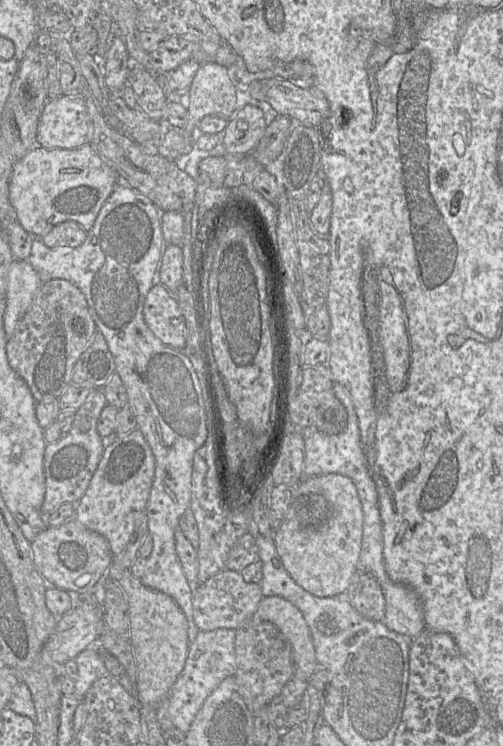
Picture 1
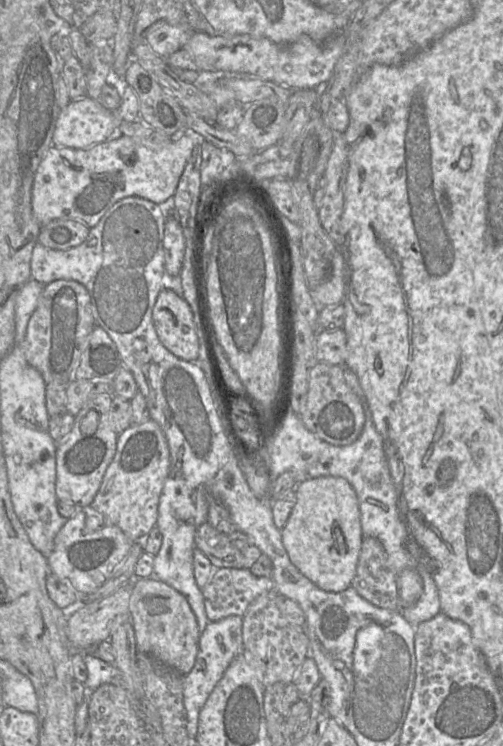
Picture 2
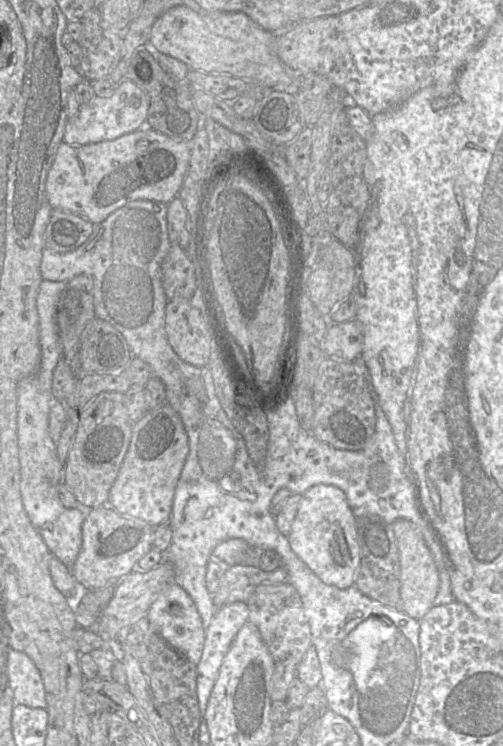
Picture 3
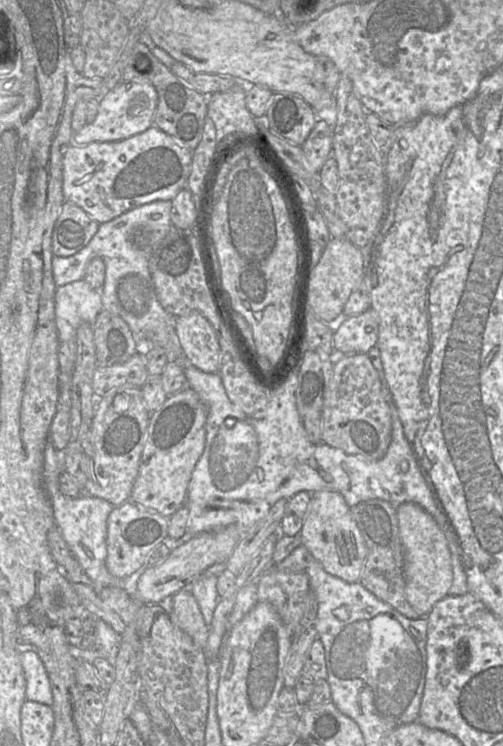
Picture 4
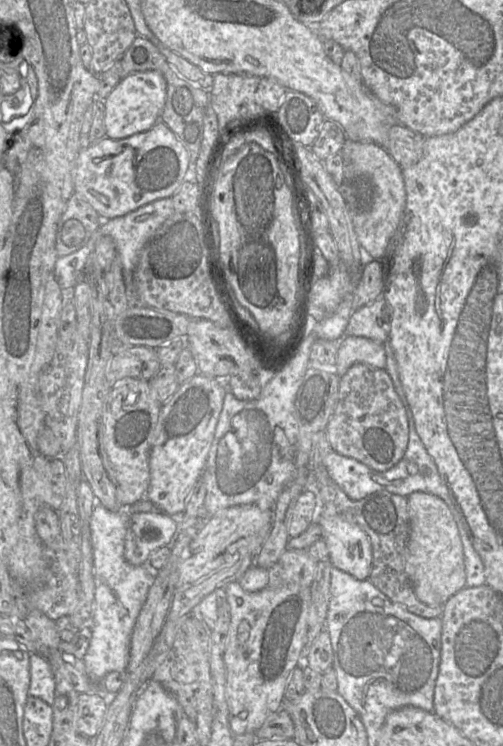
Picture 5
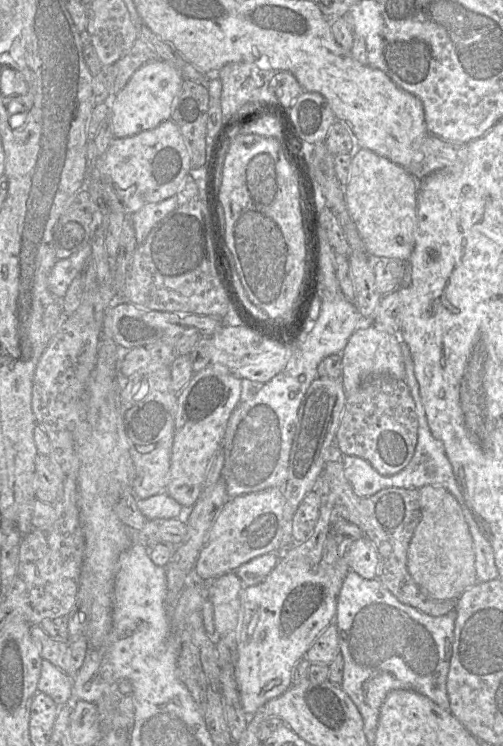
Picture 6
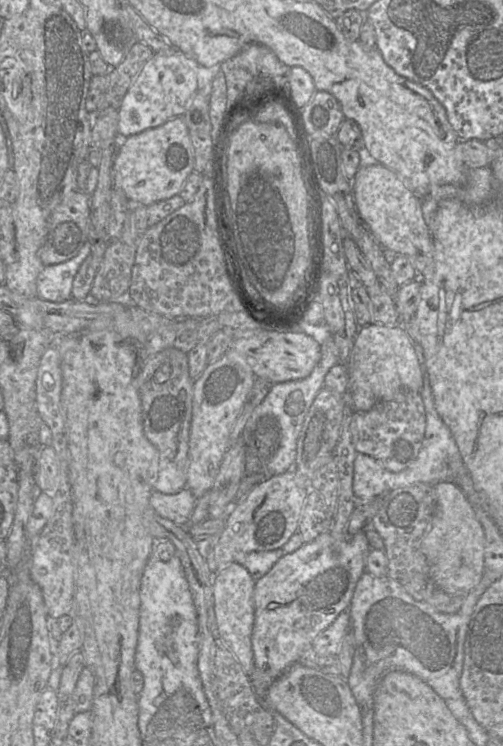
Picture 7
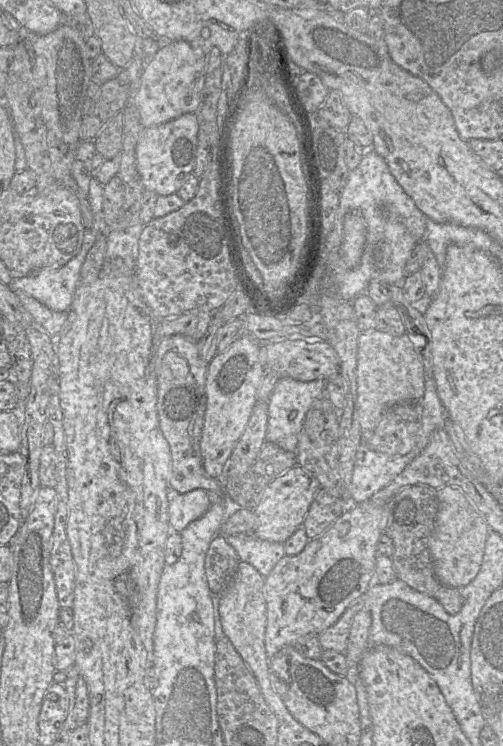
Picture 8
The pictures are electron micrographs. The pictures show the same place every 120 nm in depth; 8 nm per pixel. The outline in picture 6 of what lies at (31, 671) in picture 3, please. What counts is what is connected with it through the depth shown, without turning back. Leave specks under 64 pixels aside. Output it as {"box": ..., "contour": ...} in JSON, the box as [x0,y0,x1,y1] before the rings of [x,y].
{"box":[37,660,73,706],"contour":[[[44,660],[37,685],[37,691],[50,696],[59,706],[71,702],[73,697],[73,677],[69,677],[51,662]]]}

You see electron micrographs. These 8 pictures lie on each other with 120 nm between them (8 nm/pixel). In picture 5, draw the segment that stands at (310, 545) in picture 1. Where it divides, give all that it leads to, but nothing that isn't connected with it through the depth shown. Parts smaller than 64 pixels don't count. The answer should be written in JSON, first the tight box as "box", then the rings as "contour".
{"box":[313,504,372,580],"contour":[[[332,504],[315,507],[313,522],[322,527],[322,539],[325,541],[328,558],[333,567],[340,569],[358,580],[367,580],[372,565],[372,547],[366,533],[355,523],[341,516]]]}

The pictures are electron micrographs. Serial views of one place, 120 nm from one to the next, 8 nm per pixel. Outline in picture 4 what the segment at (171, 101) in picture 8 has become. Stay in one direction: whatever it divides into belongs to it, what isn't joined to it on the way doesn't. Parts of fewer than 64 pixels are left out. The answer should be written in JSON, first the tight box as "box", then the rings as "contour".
{"box":[72,81,158,145],"contour":[[[121,81],[101,98],[95,120],[73,134],[72,142],[87,145],[92,142],[113,142],[130,138],[153,125],[158,104],[158,93],[149,82]]]}

